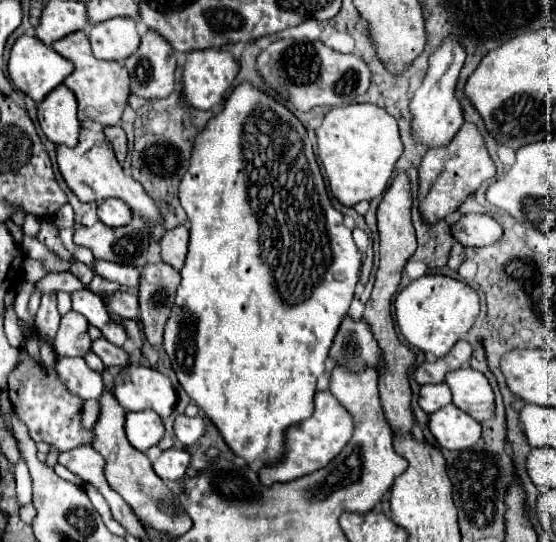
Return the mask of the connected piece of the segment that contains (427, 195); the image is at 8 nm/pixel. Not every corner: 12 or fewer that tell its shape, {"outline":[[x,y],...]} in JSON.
{"outline":[[465,122],[419,164],[419,210],[435,222],[497,172]]}

